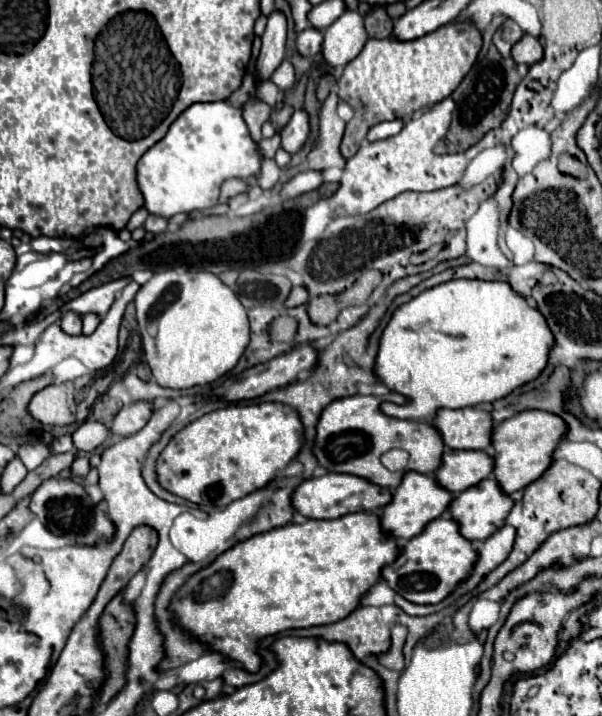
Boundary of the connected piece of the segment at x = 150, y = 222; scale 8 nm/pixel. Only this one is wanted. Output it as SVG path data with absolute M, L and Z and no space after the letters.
M148 216L144 223L146 232L159 234L166 231L169 220L160 218L160 216Z

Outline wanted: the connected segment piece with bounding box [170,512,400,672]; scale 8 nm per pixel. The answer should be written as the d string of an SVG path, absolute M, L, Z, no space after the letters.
M356 512L356 514L346 514L342 518L336 518L336 520L308 520L304 524L286 524L282 528L274 528L270 532L256 534L256 536L252 536L252 538L236 544L228 552L220 554L208 568L204 568L198 574L194 574L192 578L188 578L188 582L176 592L170 610L176 614L178 624L184 630L188 630L194 636L198 636L202 642L208 642L212 650L224 654L232 662L240 662L242 668L248 670L248 672L258 672L260 666L262 666L262 658L258 654L258 642L262 638L274 636L274 634L284 632L284 630L310 628L310 626L320 626L320 624L332 624L332 622L338 622L340 618L346 618L352 610L356 610L360 606L362 596L380 580L380 570L384 566L388 566L388 562L394 562L396 560L396 554L400 554L398 540L396 538L388 538L388 534L380 534L380 522L376 522L376 514Z

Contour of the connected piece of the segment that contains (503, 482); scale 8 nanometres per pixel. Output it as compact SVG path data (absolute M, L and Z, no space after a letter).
M524 410L504 420L502 424L498 424L492 432L492 446L496 450L494 476L500 488L506 494L512 494L516 490L526 488L536 478L540 478L544 470L548 470L548 466L552 464L552 454L566 432L568 432L568 426L564 426L564 420L544 410Z

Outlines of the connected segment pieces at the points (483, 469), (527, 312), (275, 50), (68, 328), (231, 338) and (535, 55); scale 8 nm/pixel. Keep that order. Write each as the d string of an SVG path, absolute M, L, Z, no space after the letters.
M444 450L444 464L436 470L436 480L452 494L476 486L492 474L492 456L482 450Z
M450 280L438 284L400 306L382 334L376 376L408 398L404 406L382 404L382 412L432 422L440 408L500 400L540 376L552 342L544 316L528 306L508 282Z
M274 10L268 16L268 24L262 34L262 50L256 62L256 74L260 80L268 80L272 72L282 64L286 34L288 34L286 14Z
M66 312L60 320L60 328L70 334L70 336L76 336L76 334L82 334L82 318L74 312Z
M160 272L138 290L134 304L138 314L138 330L142 336L144 360L148 362L154 380L164 388L186 390L192 386L216 382L238 364L250 342L250 328L244 306L240 306L236 294L210 272Z
M524 34L522 40L514 44L512 58L516 60L516 64L532 66L532 64L536 64L536 62L540 62L544 58L544 48L538 42L538 38L534 38L530 34Z

